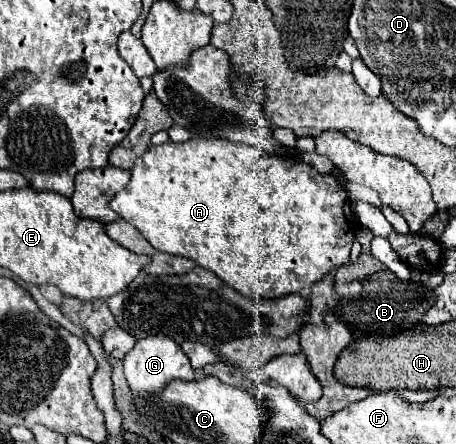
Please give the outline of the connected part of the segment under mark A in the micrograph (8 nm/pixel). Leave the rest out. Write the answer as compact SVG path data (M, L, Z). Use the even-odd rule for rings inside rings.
M188 139L184 143L164 143L164 145L156 145L152 149L148 149L134 165L132 169L132 177L130 183L126 185L126 189L122 189L116 199L110 201L110 207L124 219L128 221L132 227L136 227L144 239L148 239L158 251L170 253L170 255L180 255L180 257L188 257L192 259L196 265L206 267L208 271L212 271L214 275L218 275L224 285L236 289L238 293L252 297L268 297L268 299L276 299L276 297L284 297L284 295L304 295L306 291L310 291L310 287L318 281L322 281L328 273L332 273L334 269L342 267L348 263L350 257L350 247L352 241L356 237L356 219L350 207L350 199L346 189L332 177L332 175L320 175L318 171L314 171L312 167L304 165L302 161L290 161L290 159L282 159L278 155L268 155L262 149L250 147L250 145L240 145L240 143L230 143L230 141L222 141L222 139Z

